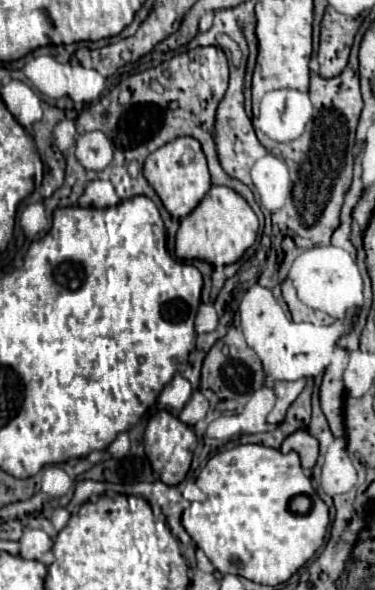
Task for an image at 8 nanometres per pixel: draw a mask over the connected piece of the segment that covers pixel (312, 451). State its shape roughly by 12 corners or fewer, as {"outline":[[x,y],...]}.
{"outline":[[308,431],[286,437],[280,451],[296,451],[302,467],[312,469],[318,441]]}

